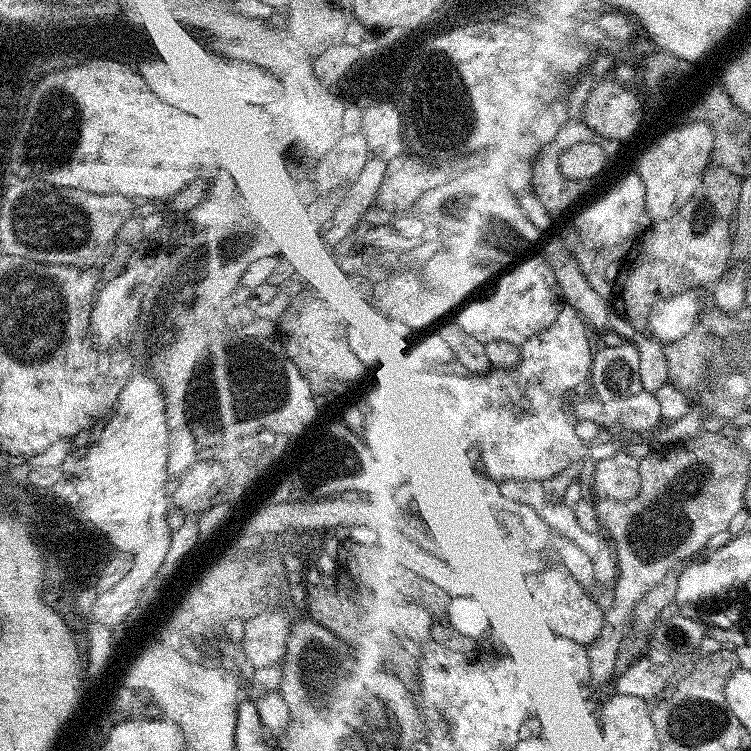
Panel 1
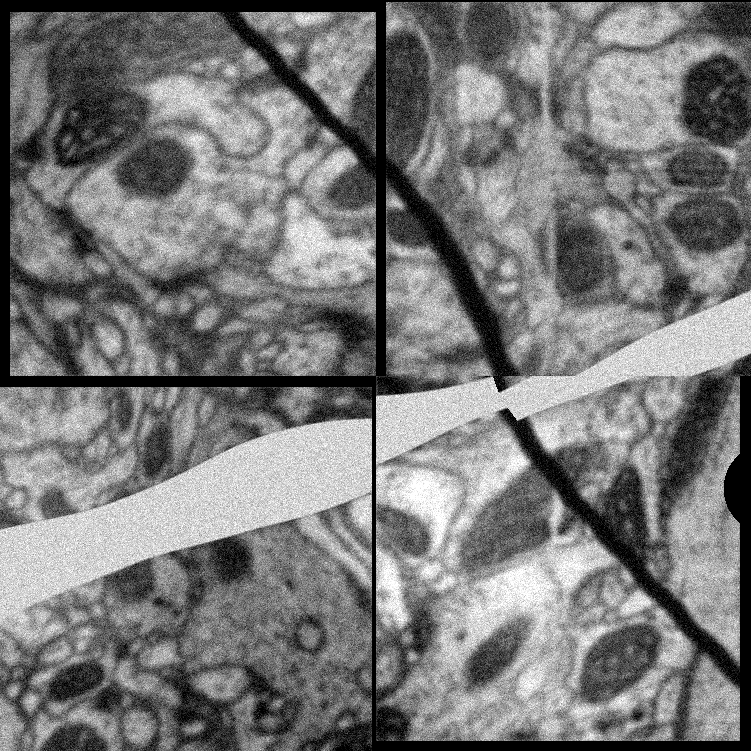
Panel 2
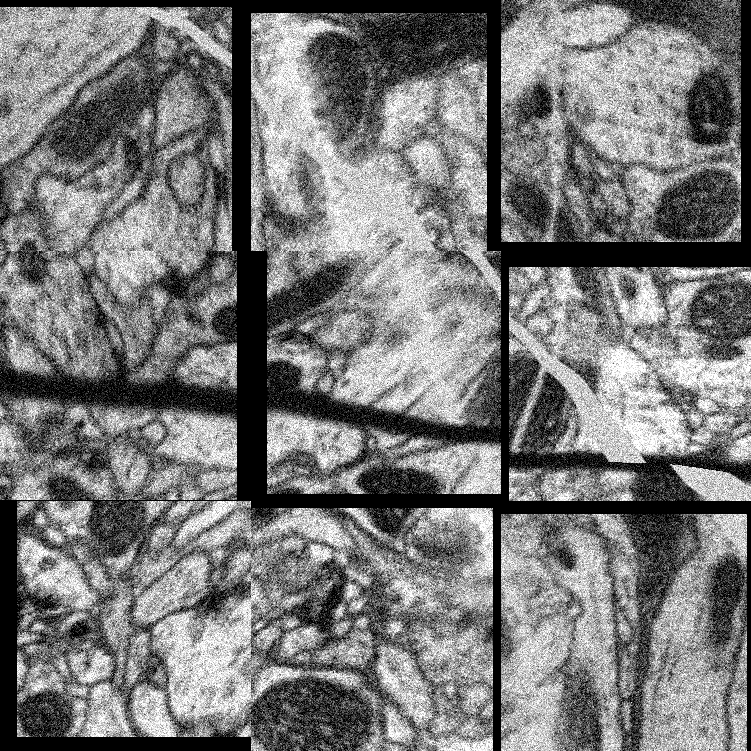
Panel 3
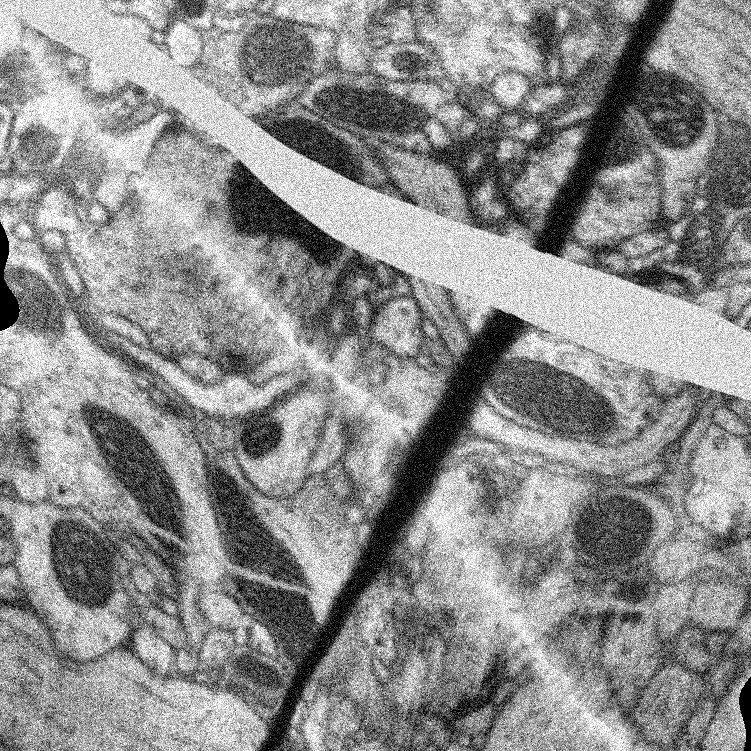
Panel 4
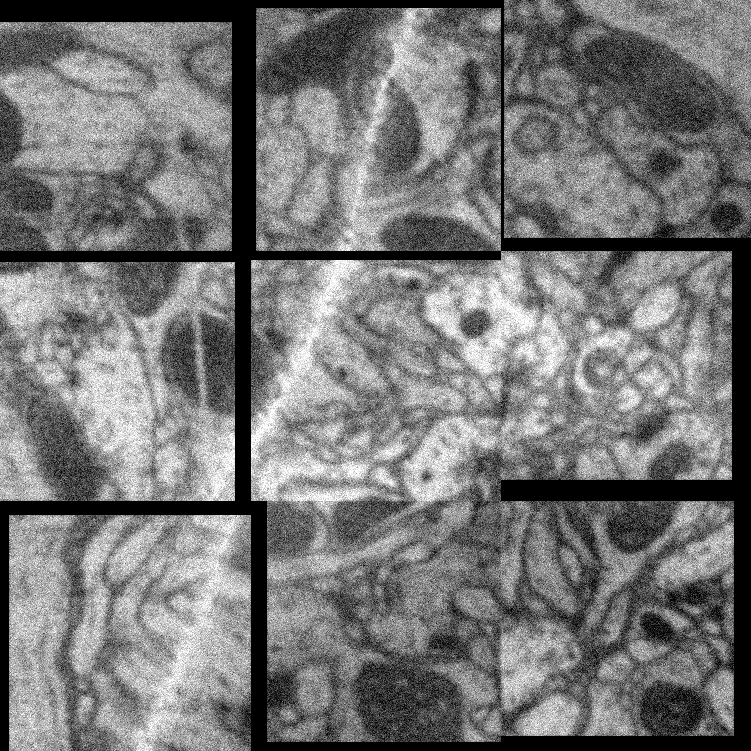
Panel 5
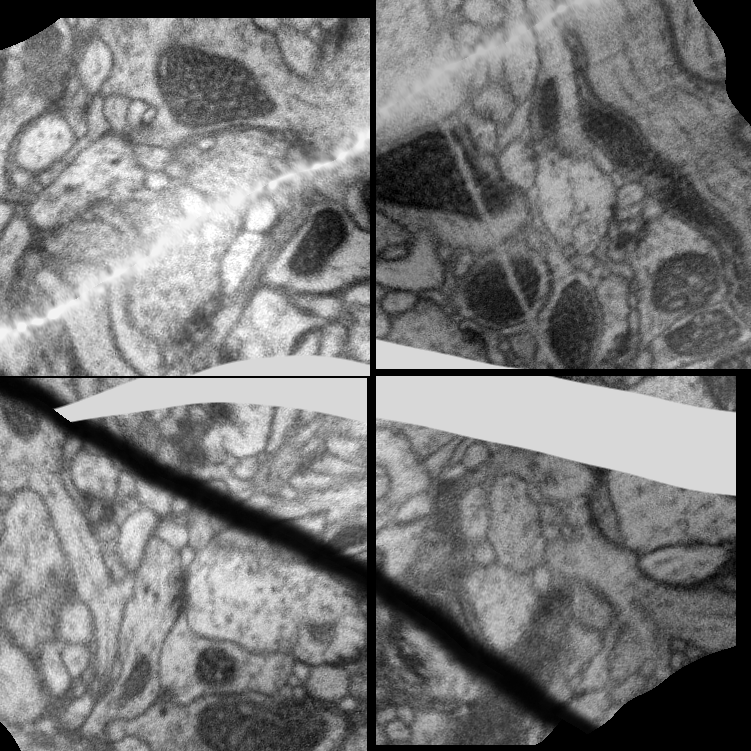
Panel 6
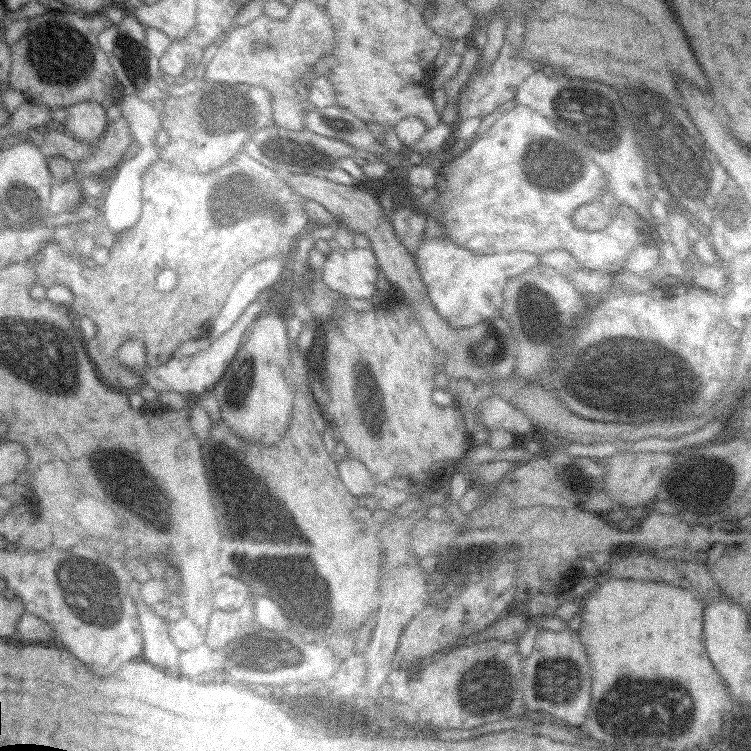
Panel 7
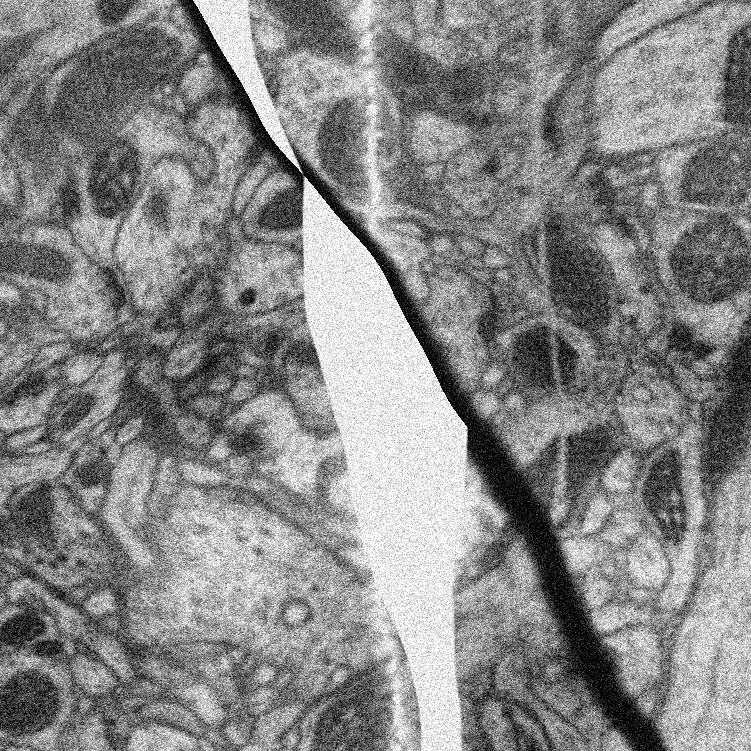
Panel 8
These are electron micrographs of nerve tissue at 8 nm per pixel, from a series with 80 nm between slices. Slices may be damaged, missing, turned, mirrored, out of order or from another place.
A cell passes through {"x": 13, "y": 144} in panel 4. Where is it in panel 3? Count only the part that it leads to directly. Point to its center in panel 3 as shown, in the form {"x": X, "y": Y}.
{"x": 147, "y": 710}

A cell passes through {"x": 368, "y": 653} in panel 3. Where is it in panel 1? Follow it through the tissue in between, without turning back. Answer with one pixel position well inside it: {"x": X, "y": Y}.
{"x": 359, "y": 573}

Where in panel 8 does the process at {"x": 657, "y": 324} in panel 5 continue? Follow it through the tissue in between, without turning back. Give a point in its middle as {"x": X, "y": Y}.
{"x": 80, "y": 368}

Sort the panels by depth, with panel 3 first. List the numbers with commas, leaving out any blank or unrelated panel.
3, 1, 5, 6, 8, 2, 7, 4

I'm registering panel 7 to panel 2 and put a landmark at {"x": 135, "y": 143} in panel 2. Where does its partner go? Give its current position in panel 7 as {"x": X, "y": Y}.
{"x": 573, "y": 149}

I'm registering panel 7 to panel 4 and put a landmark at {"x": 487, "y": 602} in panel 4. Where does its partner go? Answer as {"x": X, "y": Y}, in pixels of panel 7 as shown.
{"x": 550, "y": 537}

